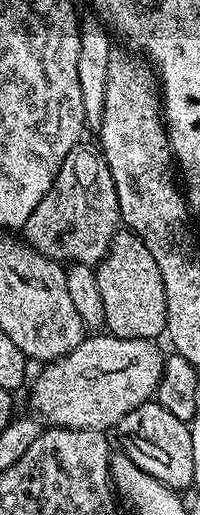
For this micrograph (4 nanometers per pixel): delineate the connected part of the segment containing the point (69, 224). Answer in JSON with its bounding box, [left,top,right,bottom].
[22,145,121,265]

